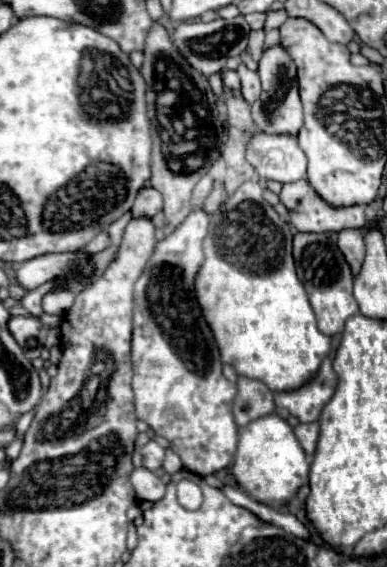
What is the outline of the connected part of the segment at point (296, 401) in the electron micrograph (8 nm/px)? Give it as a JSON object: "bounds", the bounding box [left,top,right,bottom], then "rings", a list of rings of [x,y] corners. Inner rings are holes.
{"bounds":[275,357,337,423],"rings":[[[327,357],[321,363],[317,375],[307,385],[289,393],[279,393],[275,397],[275,403],[277,407],[287,409],[301,423],[313,423],[319,419],[325,403],[335,393],[335,387],[337,387],[337,375],[333,371],[333,361]]]}

